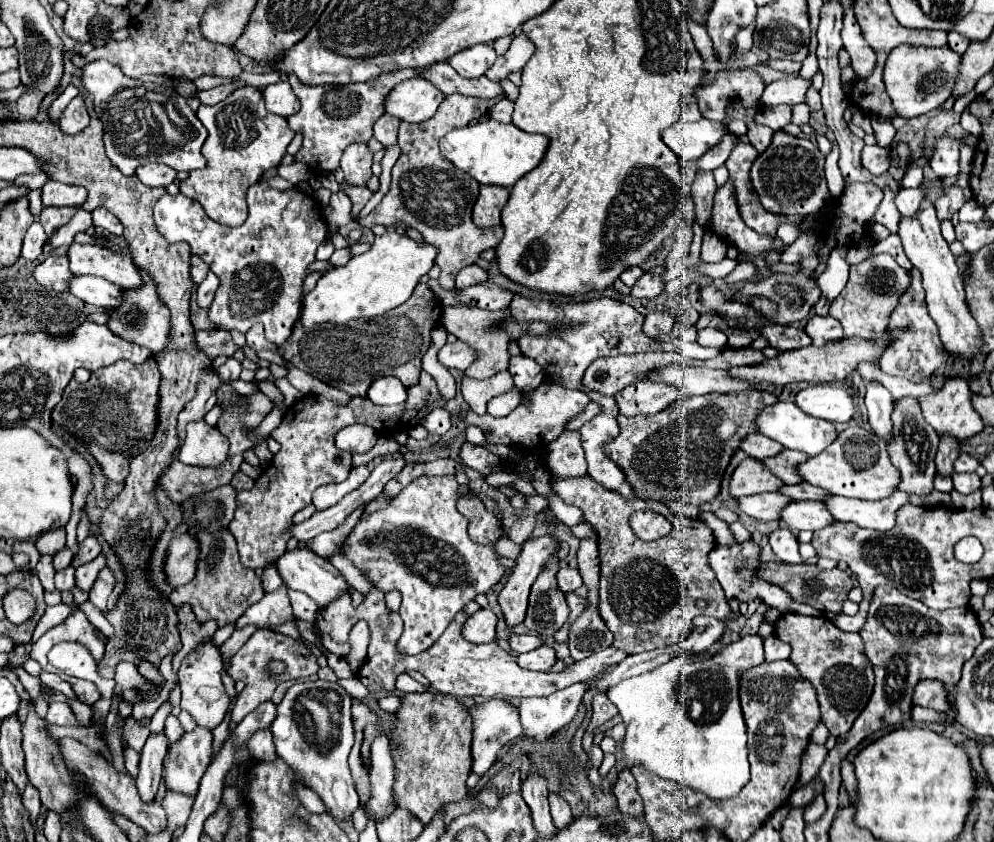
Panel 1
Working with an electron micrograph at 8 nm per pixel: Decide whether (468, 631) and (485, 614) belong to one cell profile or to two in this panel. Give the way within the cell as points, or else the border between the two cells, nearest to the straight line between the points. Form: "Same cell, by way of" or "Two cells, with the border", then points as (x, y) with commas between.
Same cell, by way of (476, 624)

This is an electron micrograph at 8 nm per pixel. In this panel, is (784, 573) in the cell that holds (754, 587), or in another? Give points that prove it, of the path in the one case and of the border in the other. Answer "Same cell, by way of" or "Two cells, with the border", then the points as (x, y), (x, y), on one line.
Two cells, with the border (760, 563), (758, 570), (759, 579), (780, 587), (783, 591), (786, 591), (786, 594), (790, 595), (792, 600), (795, 599), (799, 603), (809, 605)

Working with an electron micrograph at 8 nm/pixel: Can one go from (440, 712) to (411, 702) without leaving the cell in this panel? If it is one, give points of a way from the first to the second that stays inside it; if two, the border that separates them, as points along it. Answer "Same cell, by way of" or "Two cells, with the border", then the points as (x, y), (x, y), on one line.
Same cell, by way of (428, 702)

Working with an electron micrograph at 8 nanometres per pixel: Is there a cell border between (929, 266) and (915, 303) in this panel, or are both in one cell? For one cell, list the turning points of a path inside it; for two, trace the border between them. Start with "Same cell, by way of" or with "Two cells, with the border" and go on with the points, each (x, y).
Two cells, with the border (912, 267), (916, 267), (922, 275), (922, 284), (926, 291), (929, 315), (937, 324), (943, 348), (950, 356)

